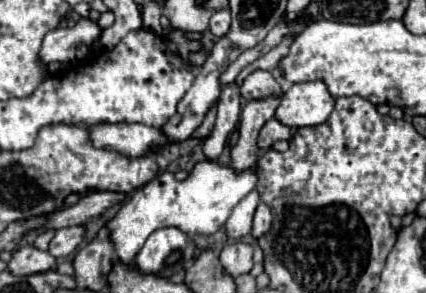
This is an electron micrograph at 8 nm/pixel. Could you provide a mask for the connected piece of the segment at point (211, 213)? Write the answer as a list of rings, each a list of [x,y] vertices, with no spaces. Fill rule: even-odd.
[[[205,160],[195,164],[187,180],[175,180],[173,172],[163,172],[155,180],[147,182],[143,188],[135,190],[129,202],[125,202],[119,212],[107,222],[111,232],[111,242],[121,264],[131,264],[151,232],[159,228],[179,228],[181,232],[195,234],[213,234],[225,220],[231,216],[233,208],[255,188],[257,176],[255,170],[245,170],[235,174],[229,166],[219,166],[217,162]]]

